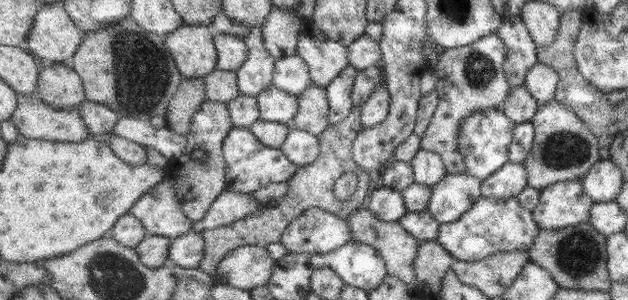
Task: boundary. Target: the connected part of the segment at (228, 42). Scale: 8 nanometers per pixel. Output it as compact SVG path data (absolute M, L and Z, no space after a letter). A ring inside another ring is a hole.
M214 32L218 52L218 69L240 70L249 58L249 46L245 39L231 34Z

